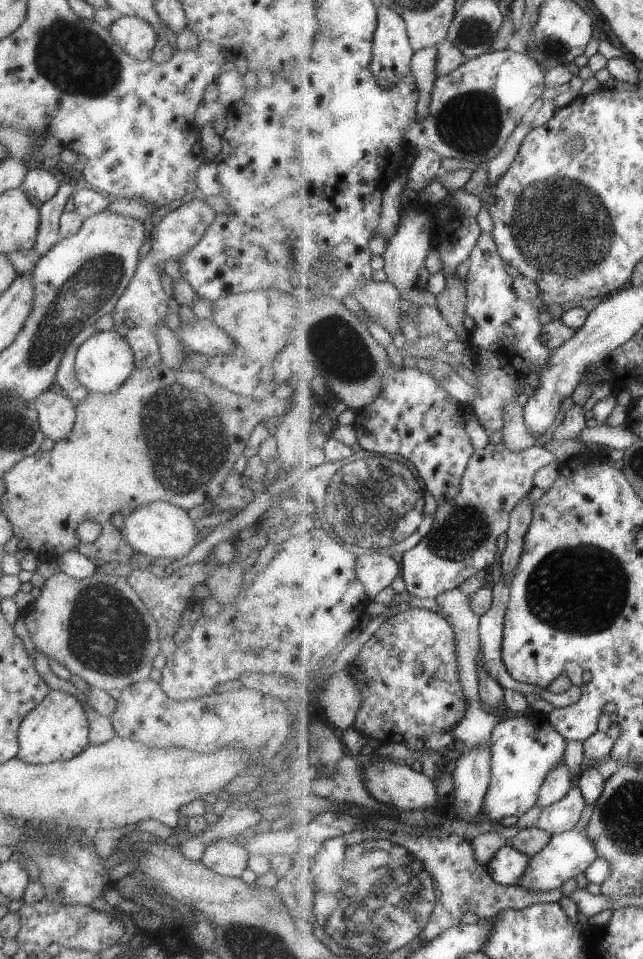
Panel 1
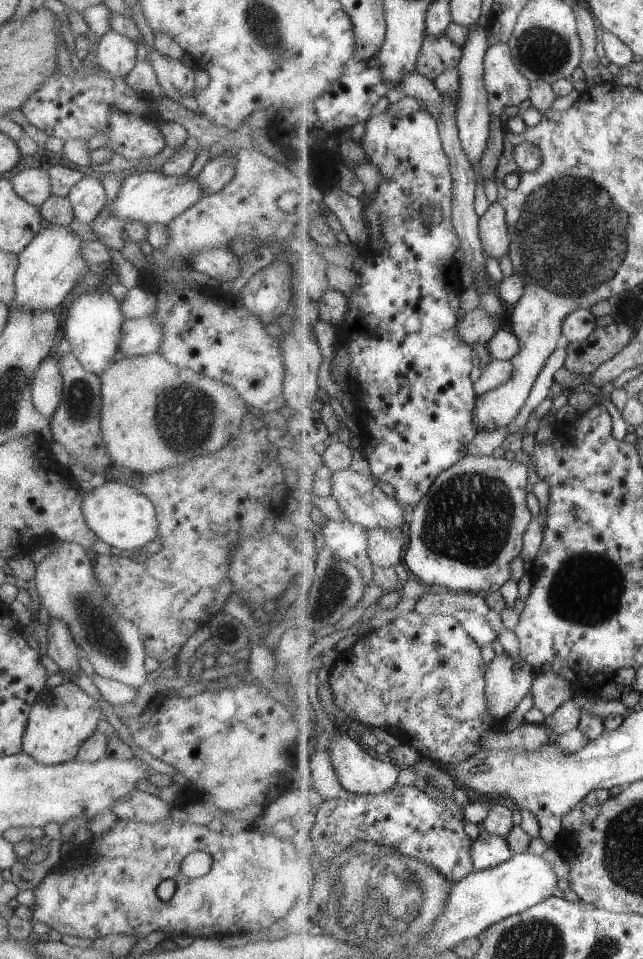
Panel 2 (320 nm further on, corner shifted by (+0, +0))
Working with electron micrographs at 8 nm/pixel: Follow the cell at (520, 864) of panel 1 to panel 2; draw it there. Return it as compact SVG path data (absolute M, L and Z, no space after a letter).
M481 827L478 837L474 840L472 857L474 868L478 871L507 862L514 852L506 837L489 834Z

